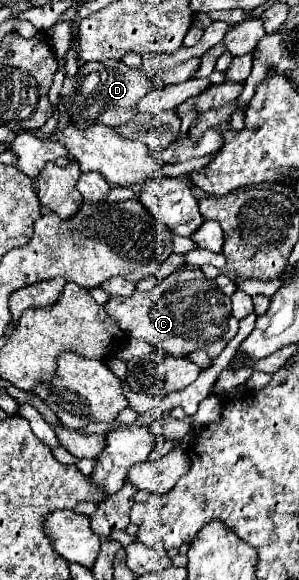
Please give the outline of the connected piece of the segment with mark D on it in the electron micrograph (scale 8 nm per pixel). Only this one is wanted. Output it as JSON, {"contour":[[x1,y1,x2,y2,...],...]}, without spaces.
{"contour":[[92,61,82,63,78,73,64,79,60,89,60,99,64,101,66,113,76,127,86,129,92,123,102,123,108,127,124,125,136,117,136,103,140,97,150,93,152,81,144,77,138,69,124,67,122,61]]}

